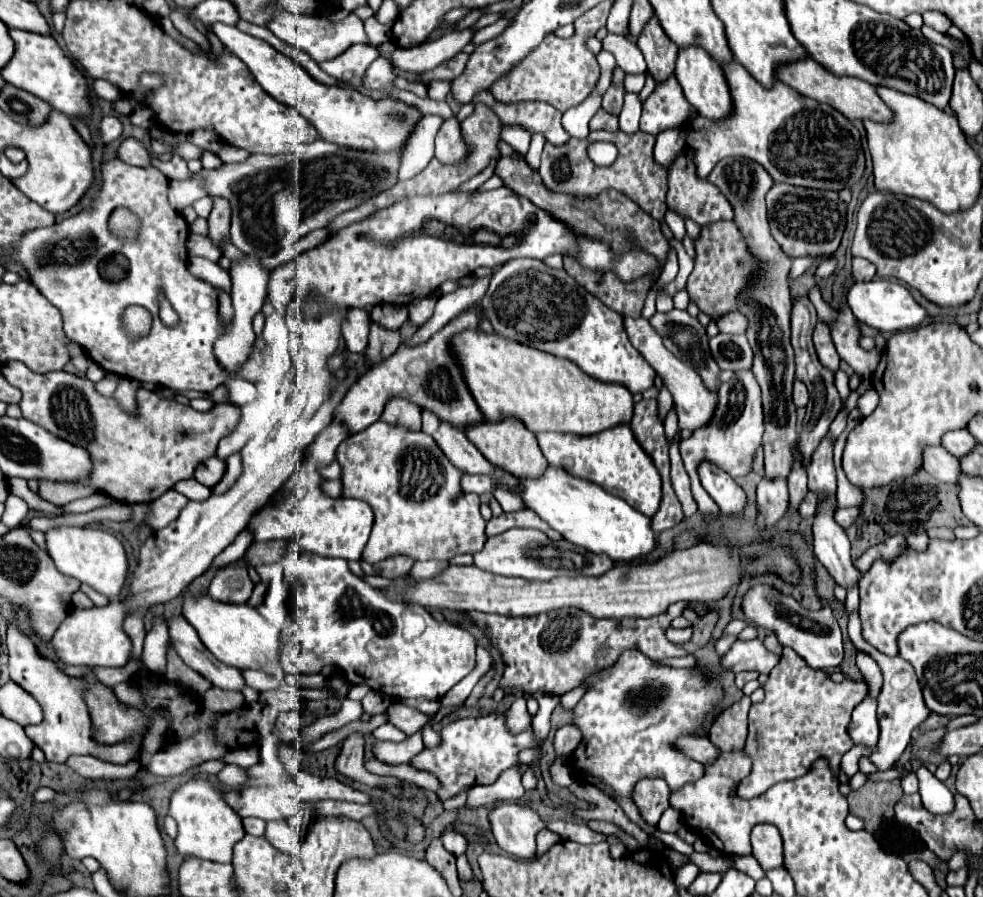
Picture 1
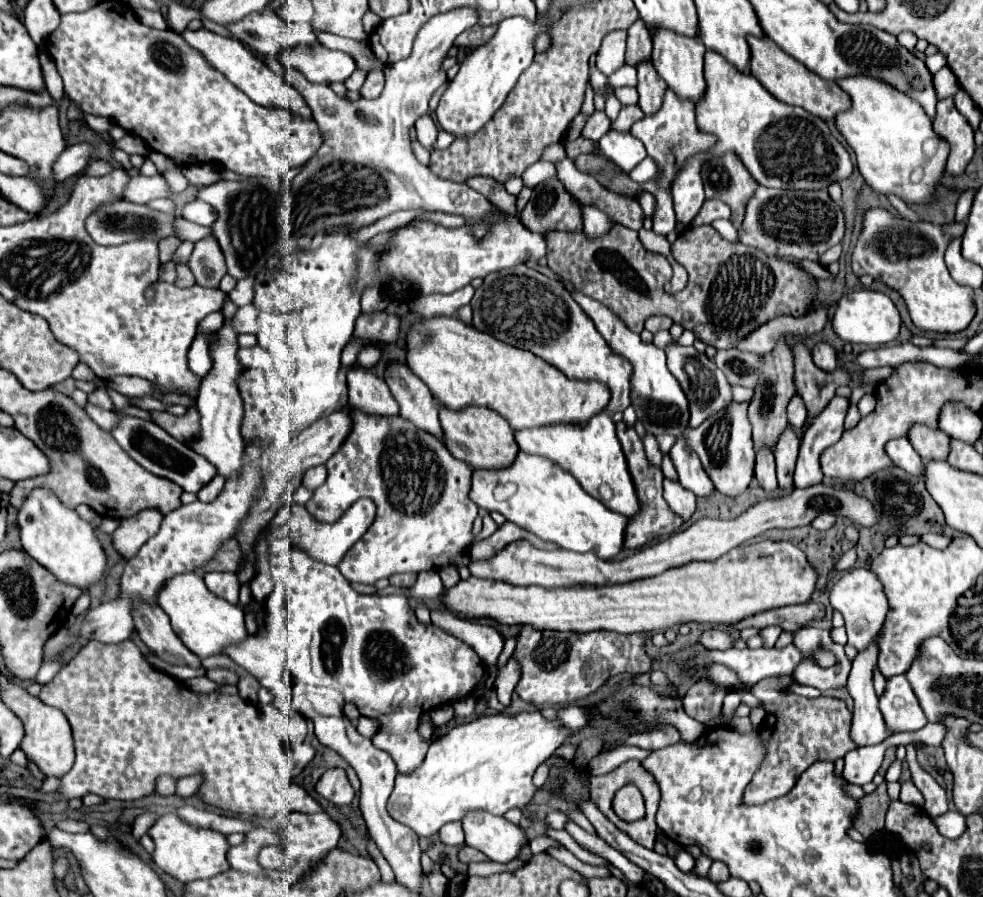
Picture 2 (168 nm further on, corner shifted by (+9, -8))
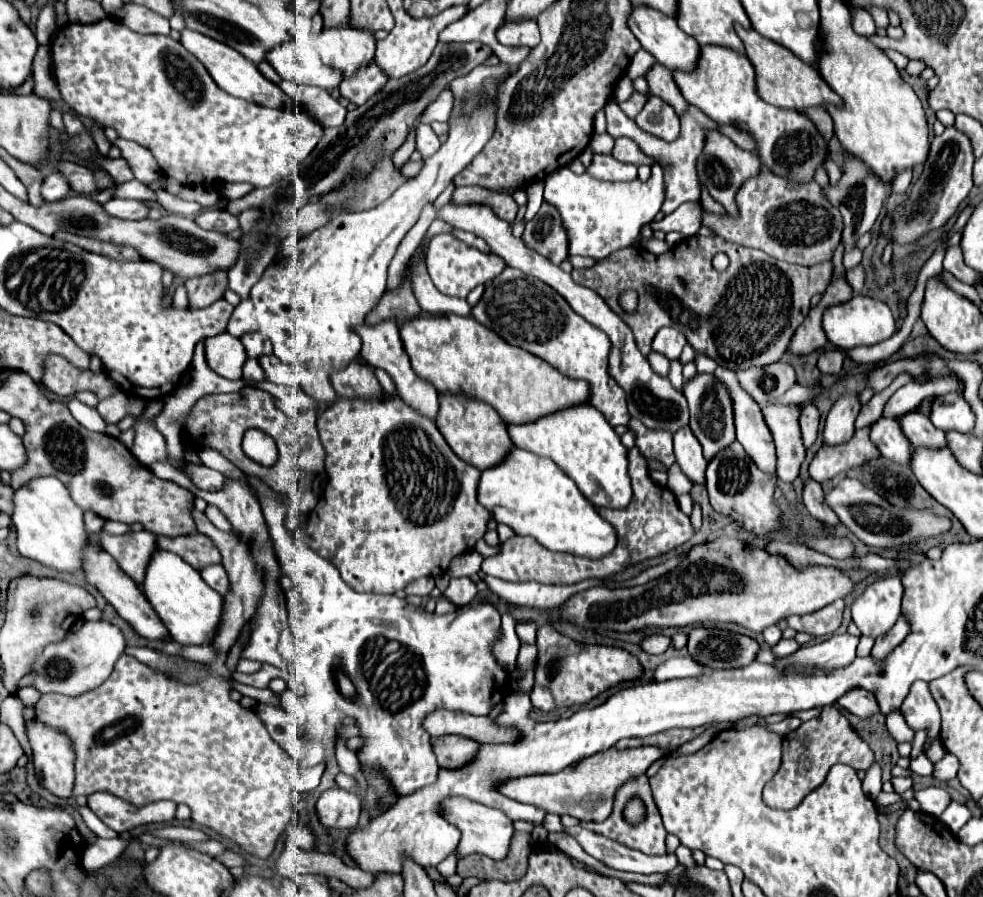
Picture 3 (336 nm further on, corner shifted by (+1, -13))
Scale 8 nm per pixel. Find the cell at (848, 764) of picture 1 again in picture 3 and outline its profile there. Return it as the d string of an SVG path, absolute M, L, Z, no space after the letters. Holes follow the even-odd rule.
M876 761L866 771L866 777L862 779L862 789L870 799L876 799L878 793L882 791L882 769L880 765L876 765Z

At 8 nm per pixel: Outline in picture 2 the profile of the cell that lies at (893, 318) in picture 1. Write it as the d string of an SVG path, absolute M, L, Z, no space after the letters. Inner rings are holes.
M866 288L844 294L838 300L836 312L832 316L832 328L844 342L868 344L868 346L892 342L900 332L900 324L902 324L900 314L898 314L896 306L892 304L892 300L882 292L874 292L874 290L866 290Z

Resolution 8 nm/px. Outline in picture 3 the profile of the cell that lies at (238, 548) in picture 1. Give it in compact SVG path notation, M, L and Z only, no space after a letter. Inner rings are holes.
M158 549L148 565L142 591L174 641L182 645L208 645L214 639L224 617L224 597L212 591L200 577L200 571L188 565L180 555Z

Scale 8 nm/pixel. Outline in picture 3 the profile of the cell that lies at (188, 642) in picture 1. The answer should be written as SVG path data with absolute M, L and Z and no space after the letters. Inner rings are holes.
M90 543L84 549L84 573L86 573L88 583L98 587L98 591L104 595L104 599L118 611L118 615L122 619L126 619L136 629L138 635L142 635L146 639L154 639L154 641L168 641L170 639L168 629L164 629L164 623L160 621L158 613L152 609L150 601L144 597L142 589L118 567L118 563L106 551L98 549L96 543Z

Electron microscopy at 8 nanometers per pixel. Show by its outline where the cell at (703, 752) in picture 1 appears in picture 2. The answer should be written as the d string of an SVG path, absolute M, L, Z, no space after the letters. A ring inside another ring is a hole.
M620 746L620 748L614 748L610 752L604 752L604 754L598 754L590 760L590 774L592 776L602 776L602 774L608 774L612 770L616 770L620 764L624 764L626 760L644 760L646 756L650 754L650 750L642 750L642 748L636 748L636 746Z

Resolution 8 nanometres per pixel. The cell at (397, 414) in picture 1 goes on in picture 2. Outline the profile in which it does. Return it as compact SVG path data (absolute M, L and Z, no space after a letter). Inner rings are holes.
M352 368L348 372L348 402L366 414L398 416L398 404L382 378L364 370Z

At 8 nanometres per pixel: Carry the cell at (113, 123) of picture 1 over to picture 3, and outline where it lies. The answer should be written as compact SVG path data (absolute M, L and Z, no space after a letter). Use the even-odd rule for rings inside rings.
M50 173L44 179L42 197L46 201L60 201L68 195L68 191L70 191L70 185L68 185L68 181L64 181L64 177L60 177L60 173Z

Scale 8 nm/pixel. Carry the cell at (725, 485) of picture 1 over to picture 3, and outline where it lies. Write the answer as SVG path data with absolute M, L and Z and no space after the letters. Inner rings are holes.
M690 427L680 429L674 435L674 455L676 463L684 471L684 475L698 485L704 485L704 473L706 473L706 463L702 455L702 445L690 431Z

